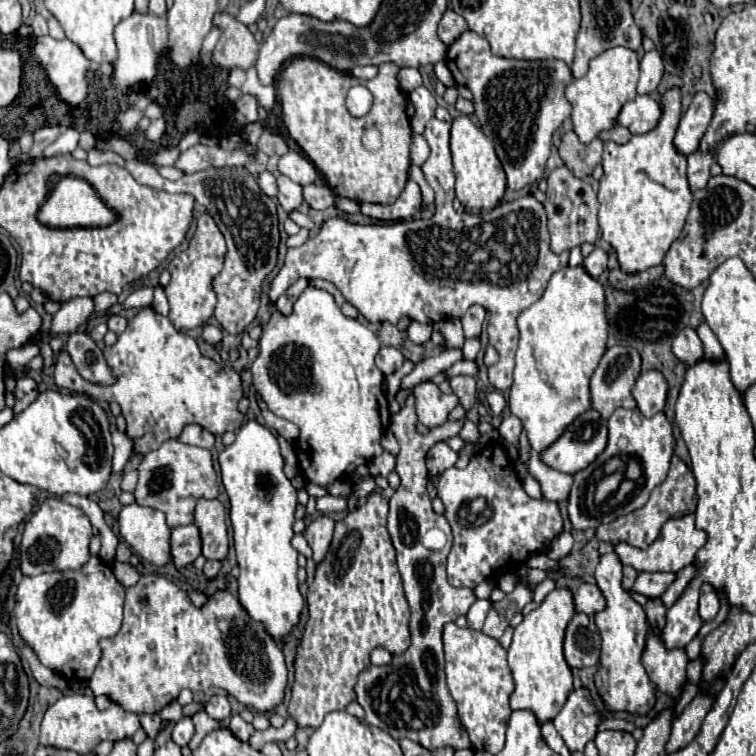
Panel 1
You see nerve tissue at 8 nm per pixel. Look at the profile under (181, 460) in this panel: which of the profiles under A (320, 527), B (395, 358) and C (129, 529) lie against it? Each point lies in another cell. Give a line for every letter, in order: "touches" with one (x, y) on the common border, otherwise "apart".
A: apart
B: apart
C: touches (156, 509)

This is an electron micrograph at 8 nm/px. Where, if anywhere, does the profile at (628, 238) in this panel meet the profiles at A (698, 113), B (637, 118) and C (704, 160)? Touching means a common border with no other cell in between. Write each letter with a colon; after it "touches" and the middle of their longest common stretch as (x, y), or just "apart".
A: touches (674, 138)
B: touches (656, 124)
C: touches (686, 175)

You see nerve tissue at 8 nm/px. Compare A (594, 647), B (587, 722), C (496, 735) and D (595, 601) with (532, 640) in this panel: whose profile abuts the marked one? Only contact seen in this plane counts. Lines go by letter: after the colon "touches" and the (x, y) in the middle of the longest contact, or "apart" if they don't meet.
A: touches (563, 643)
B: touches (564, 704)
C: touches (512, 679)
D: touches (573, 603)

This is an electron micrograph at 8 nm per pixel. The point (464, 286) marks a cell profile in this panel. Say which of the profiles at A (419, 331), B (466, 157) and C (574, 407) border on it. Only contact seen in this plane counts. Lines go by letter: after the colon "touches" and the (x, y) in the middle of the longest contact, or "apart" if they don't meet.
A: touches (422, 322)
B: touches (451, 160)
C: touches (517, 325)

